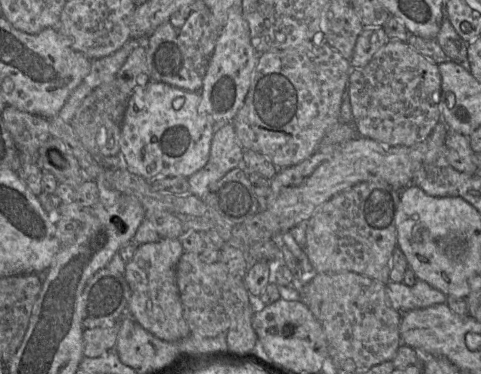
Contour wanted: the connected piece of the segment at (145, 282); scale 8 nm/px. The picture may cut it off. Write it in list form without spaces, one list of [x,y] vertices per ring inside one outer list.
[[[161,238],[157,242],[141,244],[131,261],[126,263],[123,274],[131,290],[127,314],[148,332],[169,342],[191,334],[176,282],[176,267],[184,252],[178,239]]]

